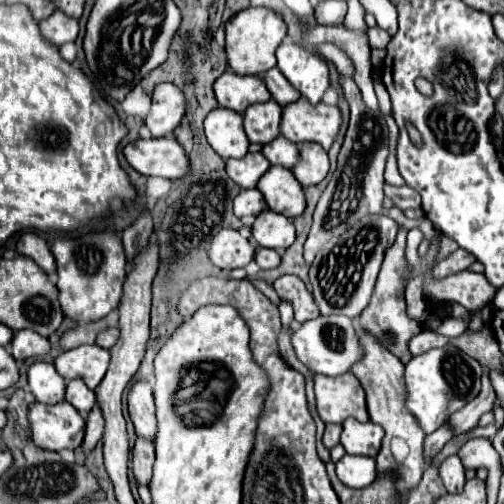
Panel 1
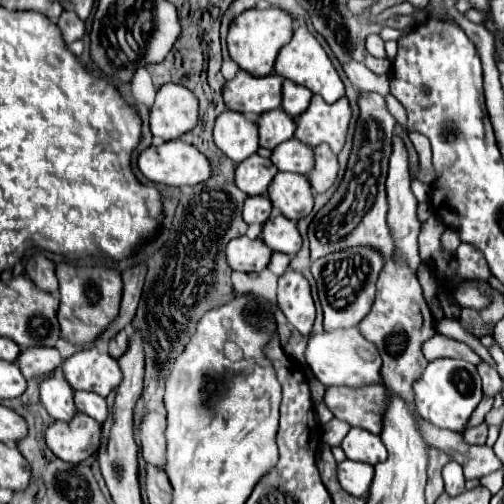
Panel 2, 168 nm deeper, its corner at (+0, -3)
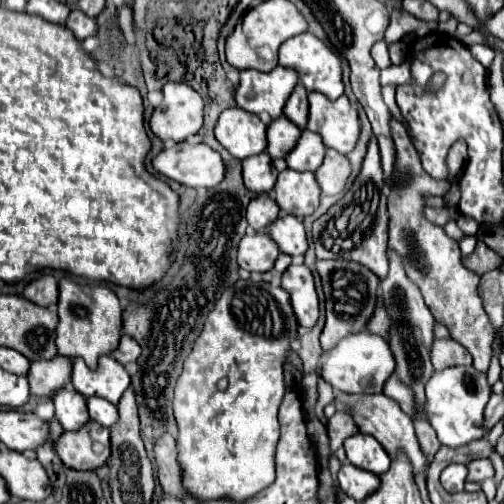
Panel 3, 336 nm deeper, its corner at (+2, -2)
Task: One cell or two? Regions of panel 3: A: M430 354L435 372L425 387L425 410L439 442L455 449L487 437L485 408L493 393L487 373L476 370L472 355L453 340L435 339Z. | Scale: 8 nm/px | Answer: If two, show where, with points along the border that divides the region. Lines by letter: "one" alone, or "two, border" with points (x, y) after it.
A: two, border (472, 365), (454, 365), (435, 371)

